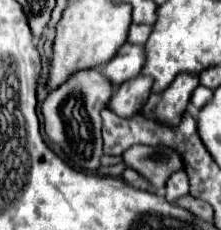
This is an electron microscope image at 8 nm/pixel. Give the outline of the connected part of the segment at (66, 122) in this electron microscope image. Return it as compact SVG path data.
M91 67L87 71L77 71L61 87L51 91L41 105L45 133L53 143L57 143L73 165L85 171L97 171L103 157L103 139L101 139L101 107L109 103L113 95L113 85L101 73L101 67Z

